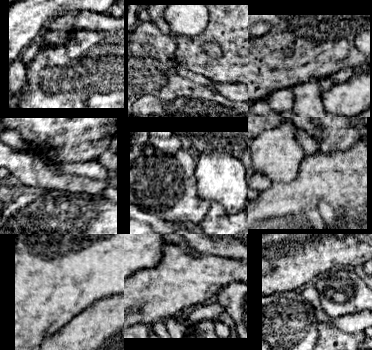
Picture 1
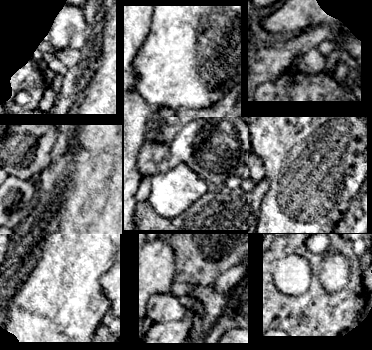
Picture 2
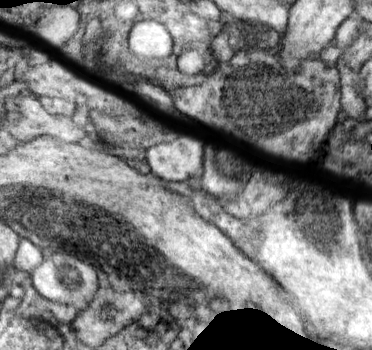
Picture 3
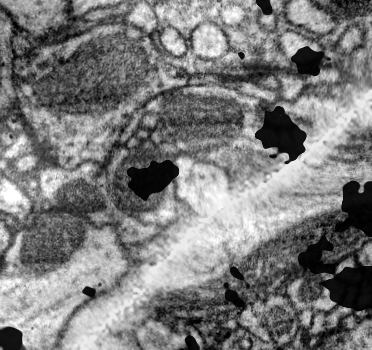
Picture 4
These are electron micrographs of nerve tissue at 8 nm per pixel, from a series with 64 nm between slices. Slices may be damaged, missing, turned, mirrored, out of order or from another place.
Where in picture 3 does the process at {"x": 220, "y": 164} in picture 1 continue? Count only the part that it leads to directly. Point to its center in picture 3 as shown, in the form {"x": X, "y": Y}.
{"x": 180, "y": 160}

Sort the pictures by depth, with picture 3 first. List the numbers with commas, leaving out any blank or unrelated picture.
3, 4, 2, 1

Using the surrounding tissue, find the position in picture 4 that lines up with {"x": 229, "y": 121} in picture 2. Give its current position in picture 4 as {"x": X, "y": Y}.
{"x": 115, "y": 189}

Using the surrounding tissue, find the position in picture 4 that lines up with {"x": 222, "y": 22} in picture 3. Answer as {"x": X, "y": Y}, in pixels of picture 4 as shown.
{"x": 151, "y": 2}

